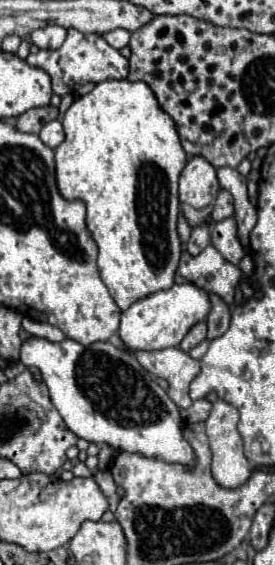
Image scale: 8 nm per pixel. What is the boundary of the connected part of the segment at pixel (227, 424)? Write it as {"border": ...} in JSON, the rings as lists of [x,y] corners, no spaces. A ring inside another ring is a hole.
{"border":[[[216,400],[206,420],[206,434],[212,450],[212,476],[224,488],[236,488],[244,484],[250,478],[250,468],[252,468],[242,452],[242,436],[238,434],[236,424],[238,424],[238,410],[224,400]]]}

